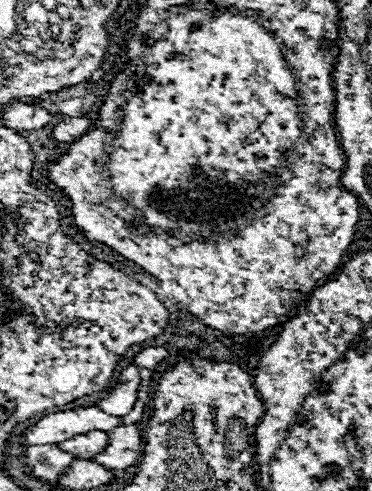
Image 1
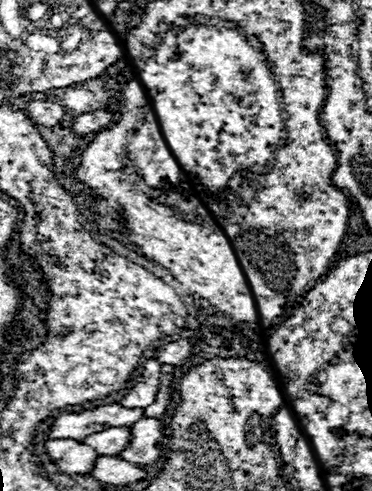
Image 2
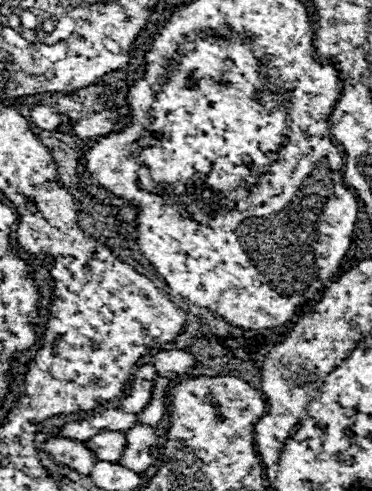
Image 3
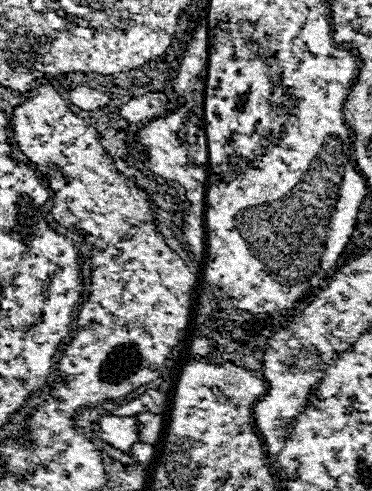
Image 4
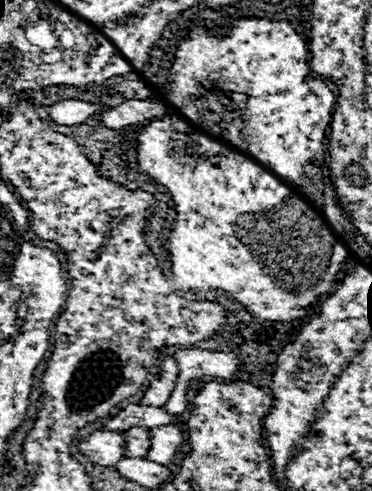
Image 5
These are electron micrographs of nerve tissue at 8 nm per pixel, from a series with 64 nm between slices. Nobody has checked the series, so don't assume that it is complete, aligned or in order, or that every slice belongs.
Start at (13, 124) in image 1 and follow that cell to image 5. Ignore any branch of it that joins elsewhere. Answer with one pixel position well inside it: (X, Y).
(73, 113)

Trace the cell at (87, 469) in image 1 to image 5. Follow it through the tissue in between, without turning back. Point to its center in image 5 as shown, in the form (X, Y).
(146, 473)

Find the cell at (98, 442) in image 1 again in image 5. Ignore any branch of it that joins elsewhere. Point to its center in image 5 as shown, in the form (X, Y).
(137, 441)

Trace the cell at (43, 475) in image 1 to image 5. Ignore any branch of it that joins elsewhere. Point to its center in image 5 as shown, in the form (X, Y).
(102, 448)

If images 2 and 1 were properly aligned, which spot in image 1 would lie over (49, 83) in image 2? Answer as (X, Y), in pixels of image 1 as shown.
(41, 87)

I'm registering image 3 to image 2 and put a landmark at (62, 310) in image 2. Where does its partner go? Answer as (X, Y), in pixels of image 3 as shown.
(51, 314)

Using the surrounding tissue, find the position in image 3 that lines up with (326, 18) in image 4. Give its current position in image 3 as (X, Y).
(309, 40)

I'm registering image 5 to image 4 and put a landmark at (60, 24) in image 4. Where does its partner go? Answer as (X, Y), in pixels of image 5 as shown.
(34, 36)

